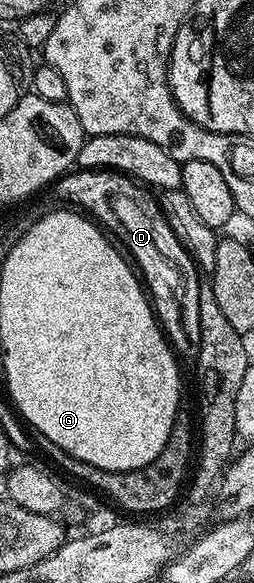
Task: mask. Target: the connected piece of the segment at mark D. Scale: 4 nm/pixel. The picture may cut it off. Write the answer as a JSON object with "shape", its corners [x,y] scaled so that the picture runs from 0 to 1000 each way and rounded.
{"shape":[[[437,292],[260,295],[201,317],[201,329],[248,362],[339,374],[339,381],[366,384],[457,424],[465,436],[480,436],[488,448],[551,475],[665,592],[713,612],[768,614],[787,605],[780,504],[791,468],[717,415],[701,415],[685,395],[669,395],[626,341],[516,302]]]}

